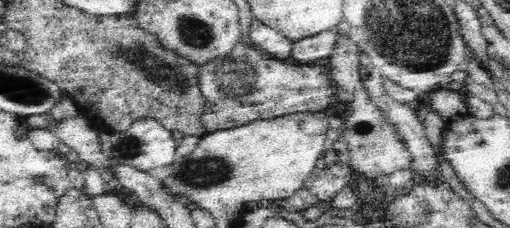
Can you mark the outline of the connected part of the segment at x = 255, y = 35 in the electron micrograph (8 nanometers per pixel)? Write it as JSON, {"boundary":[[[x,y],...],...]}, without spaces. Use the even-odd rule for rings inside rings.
{"boundary":[[[254,17],[251,21],[249,43],[261,52],[277,59],[289,59],[291,54],[291,43],[275,27],[265,21]]]}

